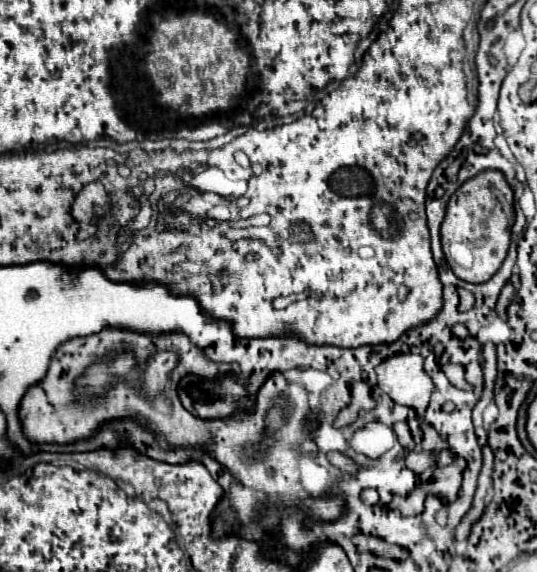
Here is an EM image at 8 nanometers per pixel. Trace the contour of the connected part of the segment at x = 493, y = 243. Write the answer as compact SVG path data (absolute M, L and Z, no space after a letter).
M487 170L466 180L450 198L442 222L442 250L452 272L466 282L486 282L502 266L510 246L514 192L502 172Z

